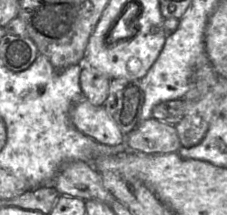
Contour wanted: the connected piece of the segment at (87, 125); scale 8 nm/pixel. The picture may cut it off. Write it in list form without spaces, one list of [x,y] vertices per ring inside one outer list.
[[[82,98],[71,111],[74,126],[84,135],[108,146],[123,144],[125,137],[104,106],[95,106]]]

